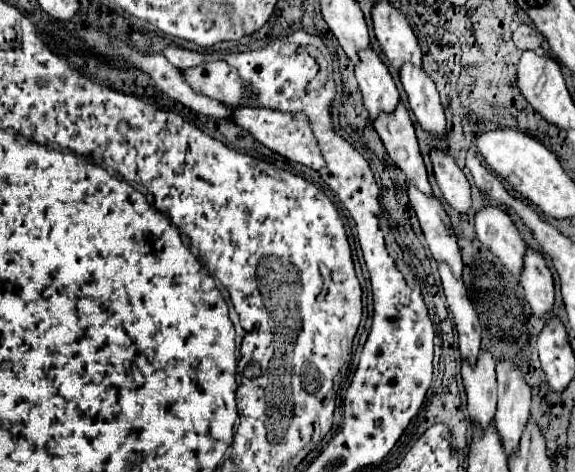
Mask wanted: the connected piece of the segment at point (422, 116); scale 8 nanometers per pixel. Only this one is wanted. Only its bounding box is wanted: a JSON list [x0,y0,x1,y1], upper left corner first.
[400,66,448,142]

